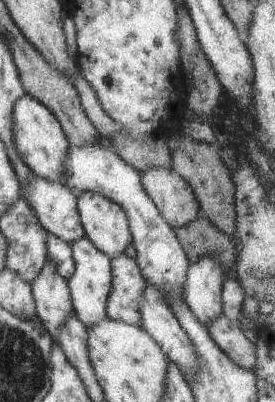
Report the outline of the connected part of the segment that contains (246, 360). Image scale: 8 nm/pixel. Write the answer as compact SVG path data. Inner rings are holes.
M226 315L212 320L207 326L210 338L218 345L218 348L234 362L245 369L253 369L256 366L257 348L243 333L243 329L237 323L233 323Z

